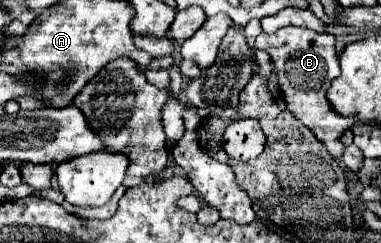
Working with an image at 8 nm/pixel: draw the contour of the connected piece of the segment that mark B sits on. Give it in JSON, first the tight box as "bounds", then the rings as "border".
{"bounds":[256,26,358,162],"border":[[[286,26],[272,34],[262,32],[256,36],[256,48],[268,52],[272,58],[272,64],[278,74],[280,96],[286,100],[288,110],[304,126],[308,126],[316,134],[316,138],[326,144],[328,152],[340,162],[344,146],[338,142],[338,138],[342,136],[342,132],[354,128],[354,124],[358,124],[358,118],[342,118],[342,114],[334,114],[334,110],[330,110],[330,102],[326,102],[326,90],[330,88],[330,82],[340,74],[334,44],[336,44],[334,34],[298,26]]]}

